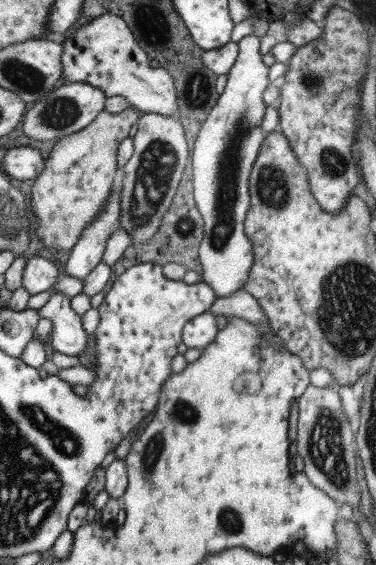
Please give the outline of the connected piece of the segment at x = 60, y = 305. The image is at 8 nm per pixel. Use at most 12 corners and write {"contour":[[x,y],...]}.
{"contour":[[53,293],[38,310],[51,320],[49,342],[56,352],[77,357],[92,336],[71,308]]}

